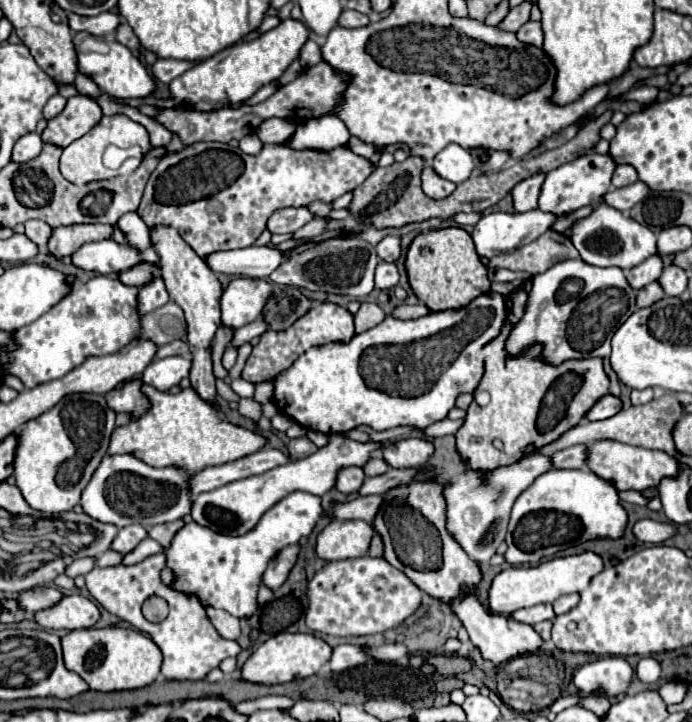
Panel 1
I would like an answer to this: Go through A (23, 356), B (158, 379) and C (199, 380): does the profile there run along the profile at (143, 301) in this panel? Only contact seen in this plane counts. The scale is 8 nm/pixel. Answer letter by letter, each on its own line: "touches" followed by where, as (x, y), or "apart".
A: touches (136, 303)
B: apart
C: touches (165, 288)

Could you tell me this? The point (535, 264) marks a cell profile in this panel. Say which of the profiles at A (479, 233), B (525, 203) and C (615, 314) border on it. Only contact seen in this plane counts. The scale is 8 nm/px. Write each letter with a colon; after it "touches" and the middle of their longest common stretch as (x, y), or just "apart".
A: touches (521, 245)
B: apart
C: touches (556, 263)

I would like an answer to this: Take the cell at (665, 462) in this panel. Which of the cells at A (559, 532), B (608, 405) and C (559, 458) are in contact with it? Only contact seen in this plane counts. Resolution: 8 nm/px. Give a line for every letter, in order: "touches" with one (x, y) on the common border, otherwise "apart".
A: touches (604, 478)
B: apart
C: touches (588, 456)

